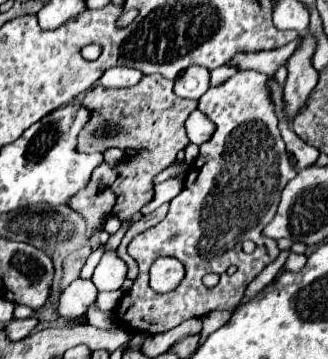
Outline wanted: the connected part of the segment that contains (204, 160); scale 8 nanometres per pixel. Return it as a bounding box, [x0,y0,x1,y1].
[117,72,297,332]

